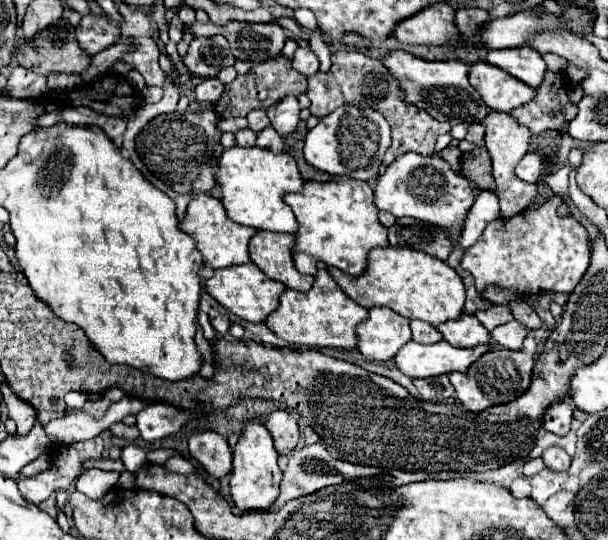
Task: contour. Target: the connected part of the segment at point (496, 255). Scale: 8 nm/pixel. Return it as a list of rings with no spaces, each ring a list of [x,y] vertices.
[[[553,197],[541,207],[525,209],[511,219],[495,219],[487,225],[479,241],[463,255],[461,267],[475,279],[479,293],[487,285],[507,287],[515,293],[571,293],[589,267],[589,239],[587,231],[573,217],[559,217],[557,207],[561,199]]]

